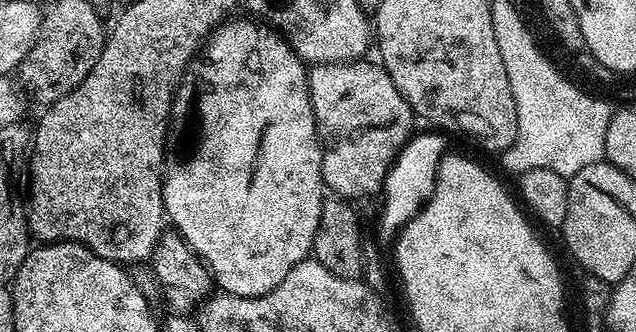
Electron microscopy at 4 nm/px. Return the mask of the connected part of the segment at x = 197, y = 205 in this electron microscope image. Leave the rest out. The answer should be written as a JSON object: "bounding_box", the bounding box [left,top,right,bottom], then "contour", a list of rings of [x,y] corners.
{"bounding_box":[164,17,325,297],"contour":[[[232,17],[220,24],[208,36],[203,48],[202,58],[193,62],[190,73],[185,74],[181,84],[176,88],[176,98],[172,101],[171,118],[184,119],[192,111],[192,123],[196,126],[196,144],[185,159],[176,159],[167,164],[164,172],[164,214],[167,222],[174,226],[175,234],[186,240],[189,247],[204,260],[215,286],[225,295],[238,297],[258,297],[270,293],[270,289],[278,289],[282,285],[286,273],[294,269],[302,260],[309,258],[314,233],[318,229],[318,221],[325,214],[324,174],[322,173],[322,157],[324,150],[320,147],[320,138],[316,132],[316,118],[308,92],[308,71],[303,59],[292,51],[287,38],[279,30],[253,21],[248,17]]]}

